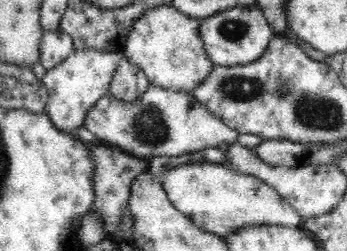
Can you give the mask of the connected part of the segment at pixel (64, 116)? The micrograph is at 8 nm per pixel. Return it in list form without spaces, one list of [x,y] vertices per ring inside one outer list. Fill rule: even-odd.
[[[100,48],[76,50],[61,64],[46,72],[42,80],[48,89],[45,113],[58,130],[76,134],[77,129],[83,125],[88,109],[109,94],[111,80],[123,58],[123,51],[108,52]]]

